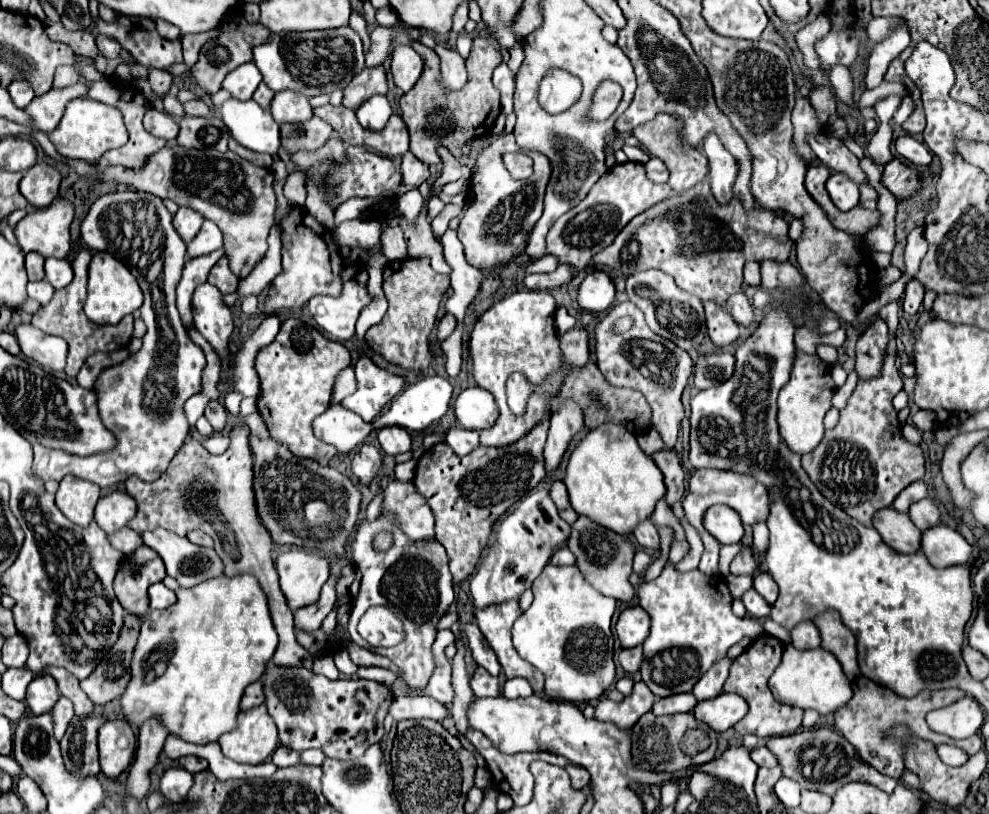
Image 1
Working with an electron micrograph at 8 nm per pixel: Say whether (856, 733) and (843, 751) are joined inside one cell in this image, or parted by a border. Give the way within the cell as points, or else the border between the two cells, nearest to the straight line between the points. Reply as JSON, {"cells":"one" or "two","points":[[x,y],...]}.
{"cells":"two","points":[[832,727],[855,747],[861,760],[864,760],[869,766],[876,768],[881,774],[899,780]]}

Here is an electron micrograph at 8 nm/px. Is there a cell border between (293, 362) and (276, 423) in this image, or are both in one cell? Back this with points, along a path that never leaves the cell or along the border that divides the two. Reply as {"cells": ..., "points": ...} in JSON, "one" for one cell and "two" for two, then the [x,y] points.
{"cells":"one","points":[[299,368],[291,386],[291,396]]}

